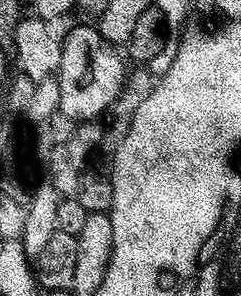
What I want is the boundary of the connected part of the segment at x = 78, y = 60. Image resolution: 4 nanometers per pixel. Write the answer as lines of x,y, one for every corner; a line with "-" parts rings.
92,23
77,24
69,33
64,33
61,48
61,67
55,76
59,84
59,111
74,122
96,121
100,112
105,112
113,103
114,105
118,103
127,75
126,61
123,59
123,56
123,61
121,61
121,56
117,53
120,51
114,45
109,44
107,38
103,38
101,31

